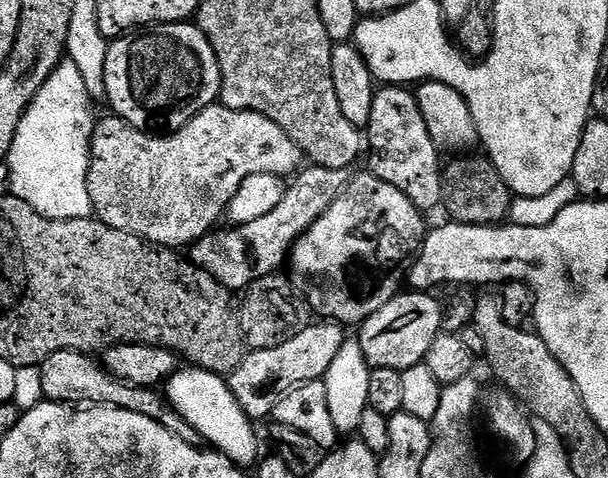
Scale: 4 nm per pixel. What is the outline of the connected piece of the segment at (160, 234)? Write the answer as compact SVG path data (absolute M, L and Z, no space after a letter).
M220 103L208 105L202 113L195 115L195 119L191 119L191 123L187 123L179 132L168 135L150 135L148 132L131 128L122 117L116 115L108 116L103 118L102 121L100 118L94 124L93 142L89 148L87 191L91 195L91 203L93 204L96 220L107 223L107 227L115 227L115 231L127 231L131 235L139 235L144 241L149 241L152 245L163 245L167 249L180 250L182 248L181 245L185 245L185 247L192 246L193 242L200 237L206 237L209 233L214 232L216 225L213 224L220 217L224 218L226 216L231 199L235 199L235 191L239 191L239 187L251 175L275 175L285 179L290 175L296 174L303 165L301 148L291 140L287 135L287 131L283 131L283 127L279 127L279 123L271 123L271 119L251 111L229 109L226 105Z

